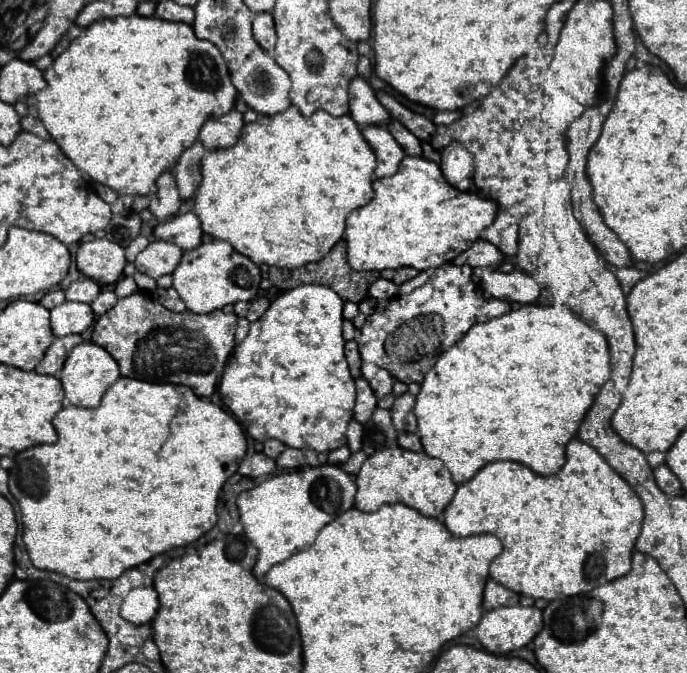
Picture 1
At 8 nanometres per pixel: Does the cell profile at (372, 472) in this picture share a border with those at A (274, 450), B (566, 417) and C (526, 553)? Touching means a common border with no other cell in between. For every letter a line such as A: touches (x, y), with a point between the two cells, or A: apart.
A: apart
B: touches (443, 463)
C: touches (449, 502)

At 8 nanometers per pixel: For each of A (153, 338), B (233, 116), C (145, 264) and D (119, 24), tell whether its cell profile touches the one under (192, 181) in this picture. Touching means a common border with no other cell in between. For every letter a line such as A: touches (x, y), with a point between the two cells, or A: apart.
A: apart
B: touches (202, 144)
C: apart
D: touches (182, 153)

